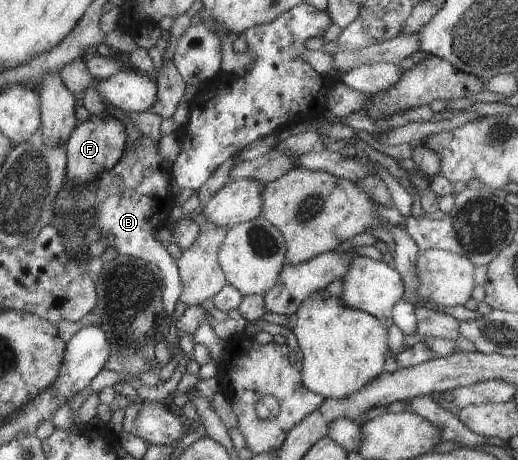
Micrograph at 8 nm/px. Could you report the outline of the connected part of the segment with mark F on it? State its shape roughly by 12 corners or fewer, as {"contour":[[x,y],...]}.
{"contour":[[87,117],[64,140],[66,178],[84,185],[116,164],[125,128]]}

